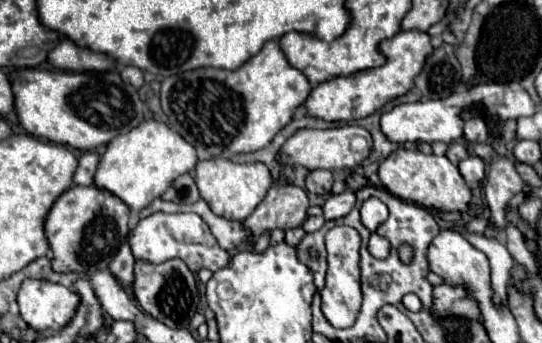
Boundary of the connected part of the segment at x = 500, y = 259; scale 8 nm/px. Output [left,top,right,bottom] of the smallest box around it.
[458,228,514,308]

